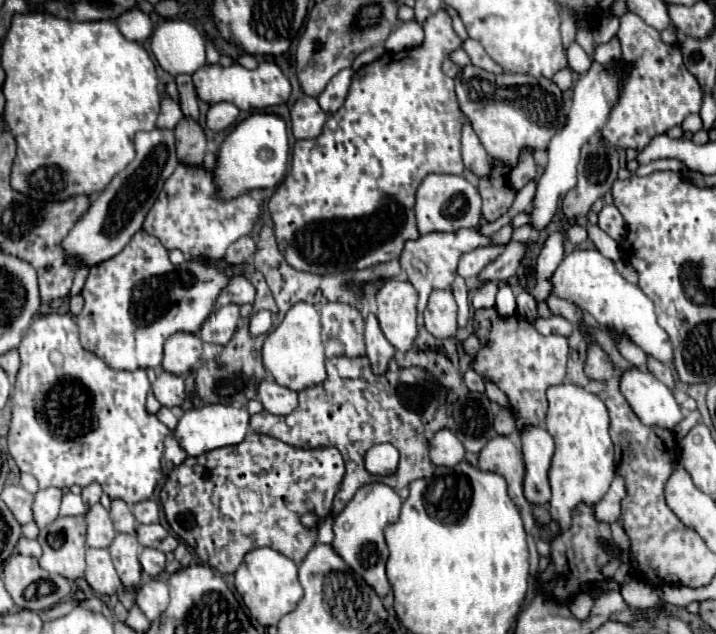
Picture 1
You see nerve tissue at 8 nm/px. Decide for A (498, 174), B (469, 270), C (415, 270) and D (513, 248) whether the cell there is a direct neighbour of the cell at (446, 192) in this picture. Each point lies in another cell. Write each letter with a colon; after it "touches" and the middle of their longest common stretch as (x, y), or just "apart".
A: touches (480, 201)
B: apart
C: touches (450, 231)
D: apart

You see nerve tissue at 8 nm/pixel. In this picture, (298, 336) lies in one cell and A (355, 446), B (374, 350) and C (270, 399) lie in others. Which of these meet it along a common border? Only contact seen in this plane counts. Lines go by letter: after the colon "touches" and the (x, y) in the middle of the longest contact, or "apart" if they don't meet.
A: touches (321, 382)
B: apart
C: touches (283, 385)

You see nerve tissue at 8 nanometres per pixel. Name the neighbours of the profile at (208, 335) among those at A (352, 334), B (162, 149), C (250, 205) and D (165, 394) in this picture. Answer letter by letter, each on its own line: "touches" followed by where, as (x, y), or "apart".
A: apart
B: apart
C: apart
D: apart

